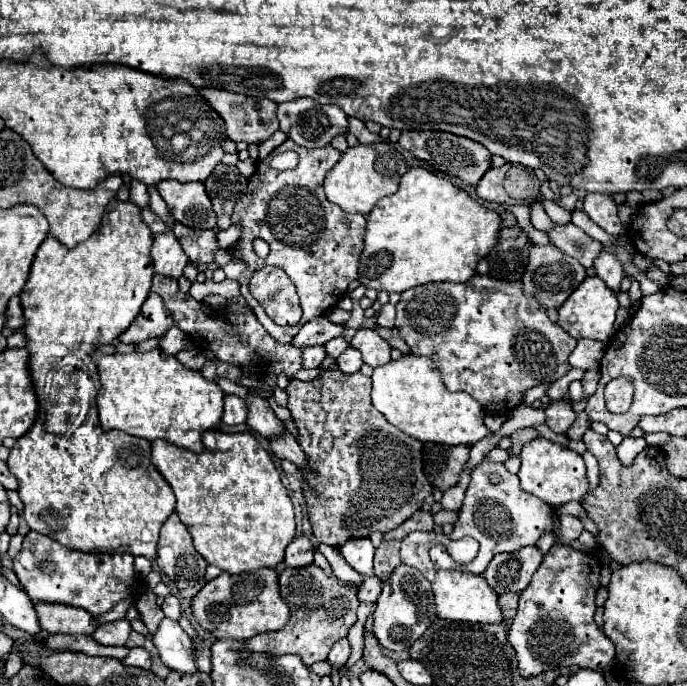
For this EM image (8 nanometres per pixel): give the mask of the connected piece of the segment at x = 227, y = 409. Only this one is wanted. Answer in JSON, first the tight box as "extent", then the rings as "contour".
{"extent":[222,395,248,425],"contour":[[[226,395],[226,401],[224,401],[224,415],[222,415],[222,421],[226,425],[240,425],[246,421],[246,413],[248,413],[248,405],[236,397],[236,395]]]}

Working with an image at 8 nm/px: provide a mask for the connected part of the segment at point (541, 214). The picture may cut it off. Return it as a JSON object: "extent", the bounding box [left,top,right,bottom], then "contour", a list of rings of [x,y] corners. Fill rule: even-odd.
{"extent":[530,202,554,233],"contour":[[[534,202],[530,207],[530,221],[537,230],[545,233],[550,231],[554,224],[537,202]]]}

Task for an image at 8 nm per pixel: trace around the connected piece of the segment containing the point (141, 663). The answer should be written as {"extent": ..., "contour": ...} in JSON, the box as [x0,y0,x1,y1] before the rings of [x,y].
{"extent":[122,647,150,669],"contour":[[[142,647],[130,649],[128,655],[122,659],[122,663],[132,665],[132,667],[140,667],[140,669],[150,669],[150,653]]]}

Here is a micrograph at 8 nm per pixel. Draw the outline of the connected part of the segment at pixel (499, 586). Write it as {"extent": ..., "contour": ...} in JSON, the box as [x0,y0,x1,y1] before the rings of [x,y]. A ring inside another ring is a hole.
{"extent":[484,547,544,593],"contour":[[[522,547],[520,551],[514,553],[498,553],[490,561],[490,567],[486,567],[484,577],[488,585],[498,593],[506,591],[524,591],[540,567],[544,555],[542,551],[534,547]]]}

